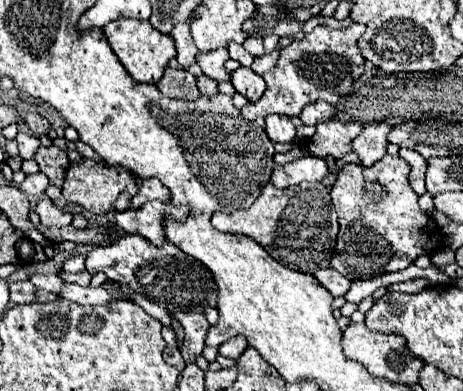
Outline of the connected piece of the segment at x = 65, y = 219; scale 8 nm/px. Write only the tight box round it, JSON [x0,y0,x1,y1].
[36,196,72,226]

